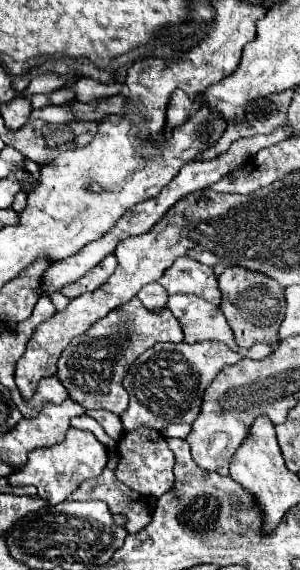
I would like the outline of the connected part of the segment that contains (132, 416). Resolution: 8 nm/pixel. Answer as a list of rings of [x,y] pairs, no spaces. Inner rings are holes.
[[[201,341],[195,345],[187,345],[187,343],[157,343],[155,347],[147,349],[145,353],[141,353],[133,365],[127,371],[127,377],[123,381],[125,389],[129,391],[129,407],[121,413],[121,421],[125,431],[137,429],[139,425],[147,425],[153,429],[163,431],[167,425],[171,423],[193,423],[193,419],[199,415],[201,409],[201,401],[203,401],[203,391],[207,389],[207,385],[217,377],[217,373],[227,367],[227,365],[235,365],[237,361],[241,361],[243,357],[235,351],[231,351],[225,343],[221,341]]]

